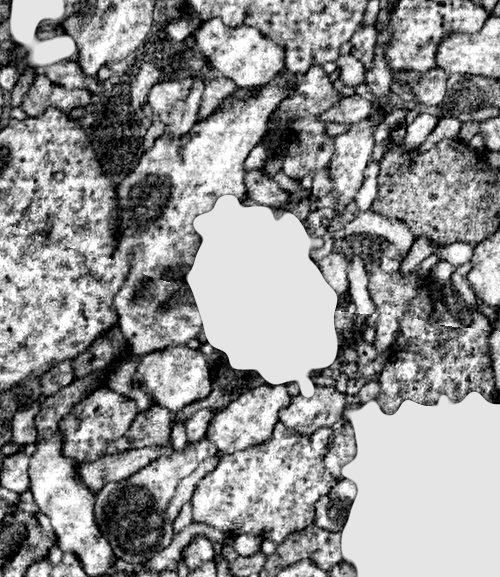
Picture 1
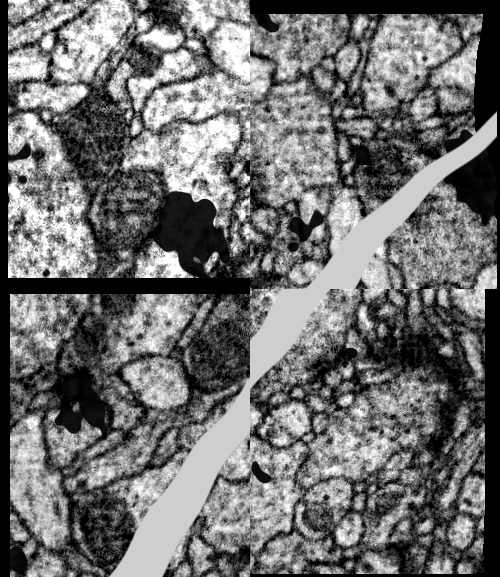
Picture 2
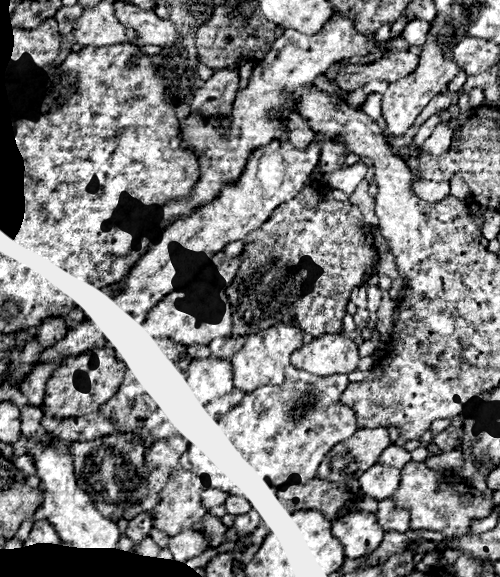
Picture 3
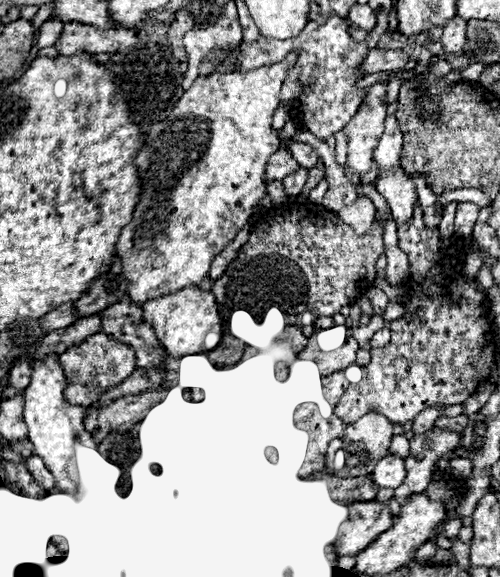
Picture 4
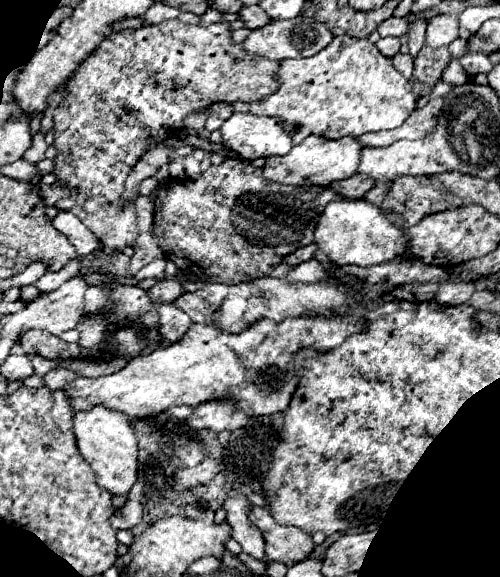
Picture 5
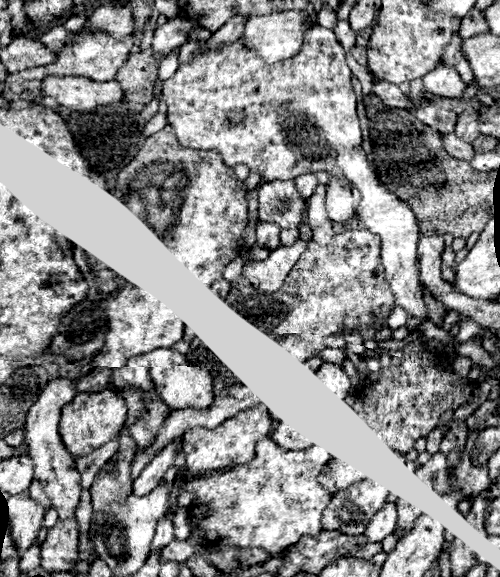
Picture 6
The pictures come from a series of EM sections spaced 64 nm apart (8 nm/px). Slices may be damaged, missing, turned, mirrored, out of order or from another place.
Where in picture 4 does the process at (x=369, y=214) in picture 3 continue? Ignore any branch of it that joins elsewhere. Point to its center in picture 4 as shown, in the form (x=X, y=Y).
(x=342, y=193)

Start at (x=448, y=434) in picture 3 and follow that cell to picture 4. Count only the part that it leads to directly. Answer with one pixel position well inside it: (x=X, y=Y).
(x=457, y=424)

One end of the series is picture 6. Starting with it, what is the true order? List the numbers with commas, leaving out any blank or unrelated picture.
6, 2, 4, 1, 5, 3

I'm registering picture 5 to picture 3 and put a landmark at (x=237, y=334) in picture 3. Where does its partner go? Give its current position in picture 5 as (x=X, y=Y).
(x=324, y=194)

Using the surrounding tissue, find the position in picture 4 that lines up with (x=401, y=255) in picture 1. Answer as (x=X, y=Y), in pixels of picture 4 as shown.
(x=427, y=201)

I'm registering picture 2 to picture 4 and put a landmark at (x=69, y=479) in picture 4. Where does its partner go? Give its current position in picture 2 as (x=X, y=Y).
(x=42, y=533)

